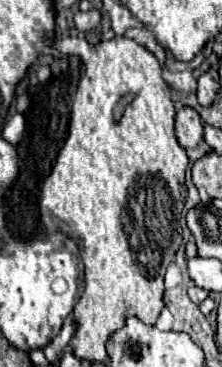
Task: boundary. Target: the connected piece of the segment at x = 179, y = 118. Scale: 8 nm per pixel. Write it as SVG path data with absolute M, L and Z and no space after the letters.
M182 107L176 113L176 137L178 137L178 143L186 149L196 147L202 141L204 127L196 109Z

